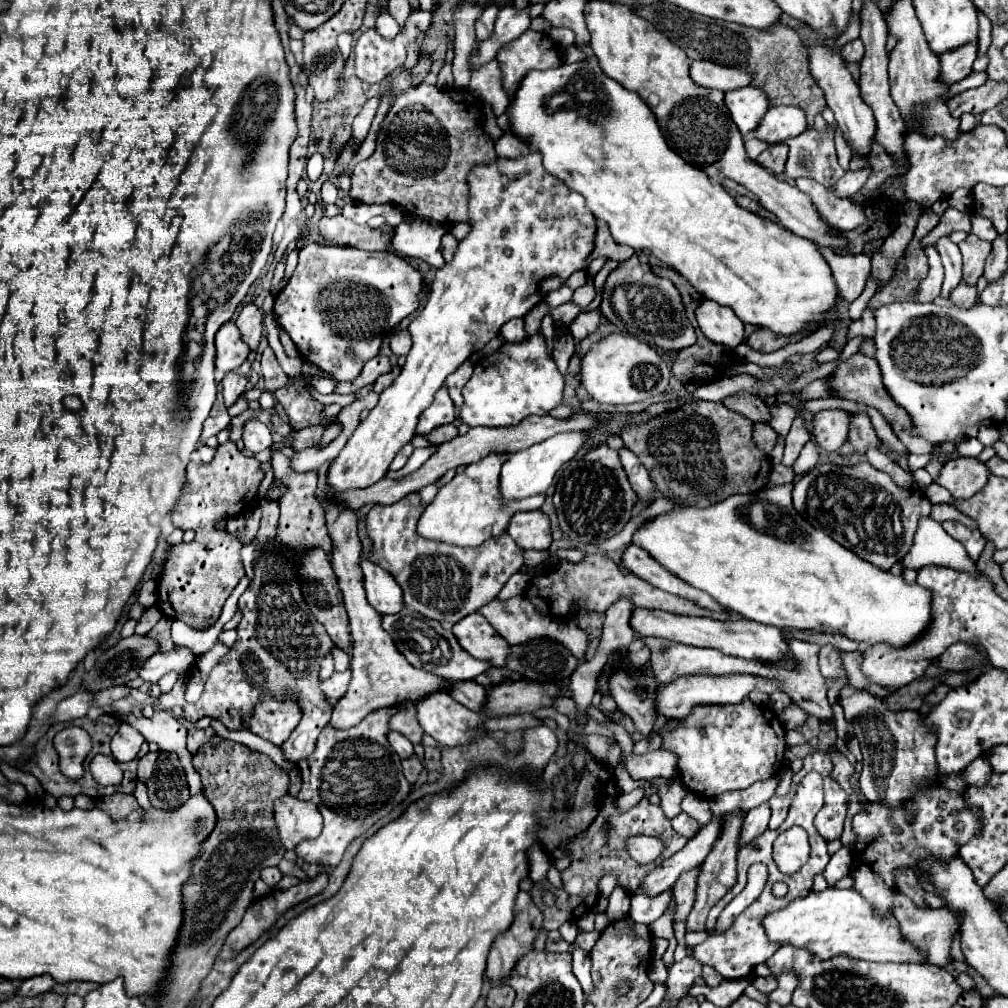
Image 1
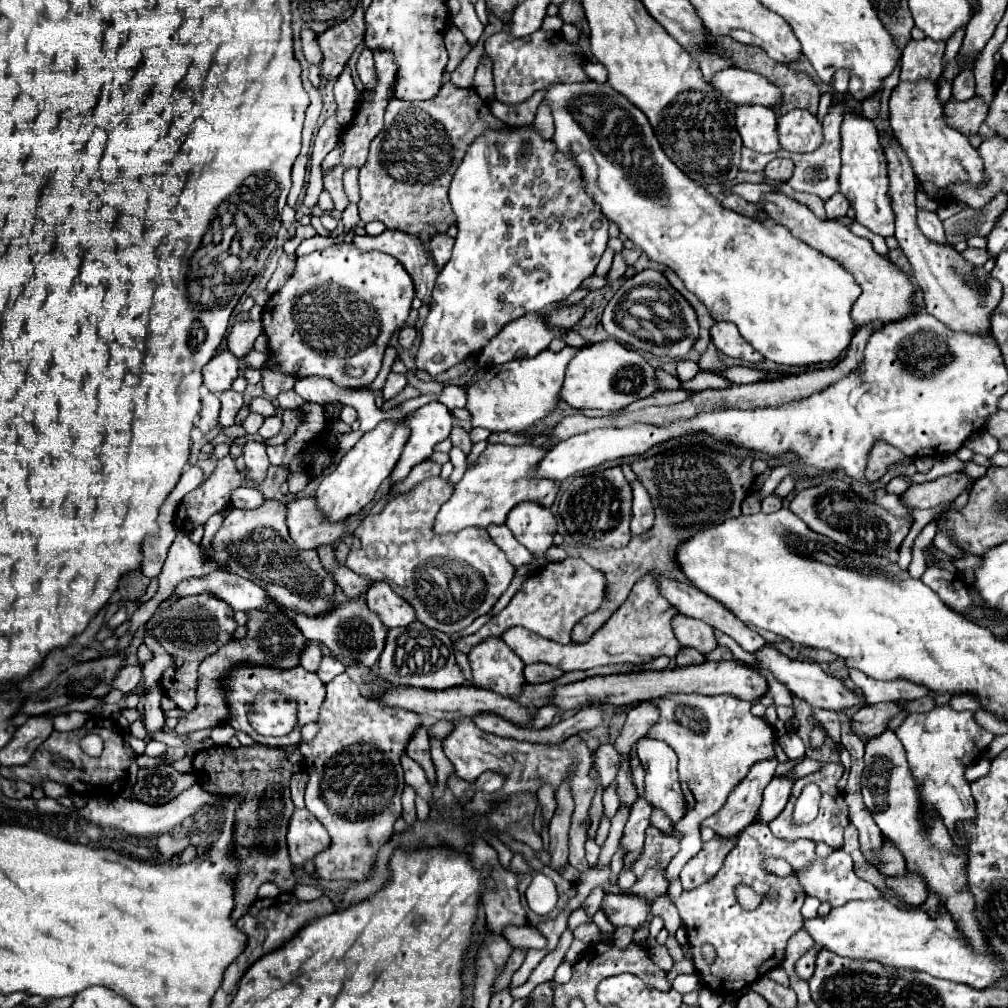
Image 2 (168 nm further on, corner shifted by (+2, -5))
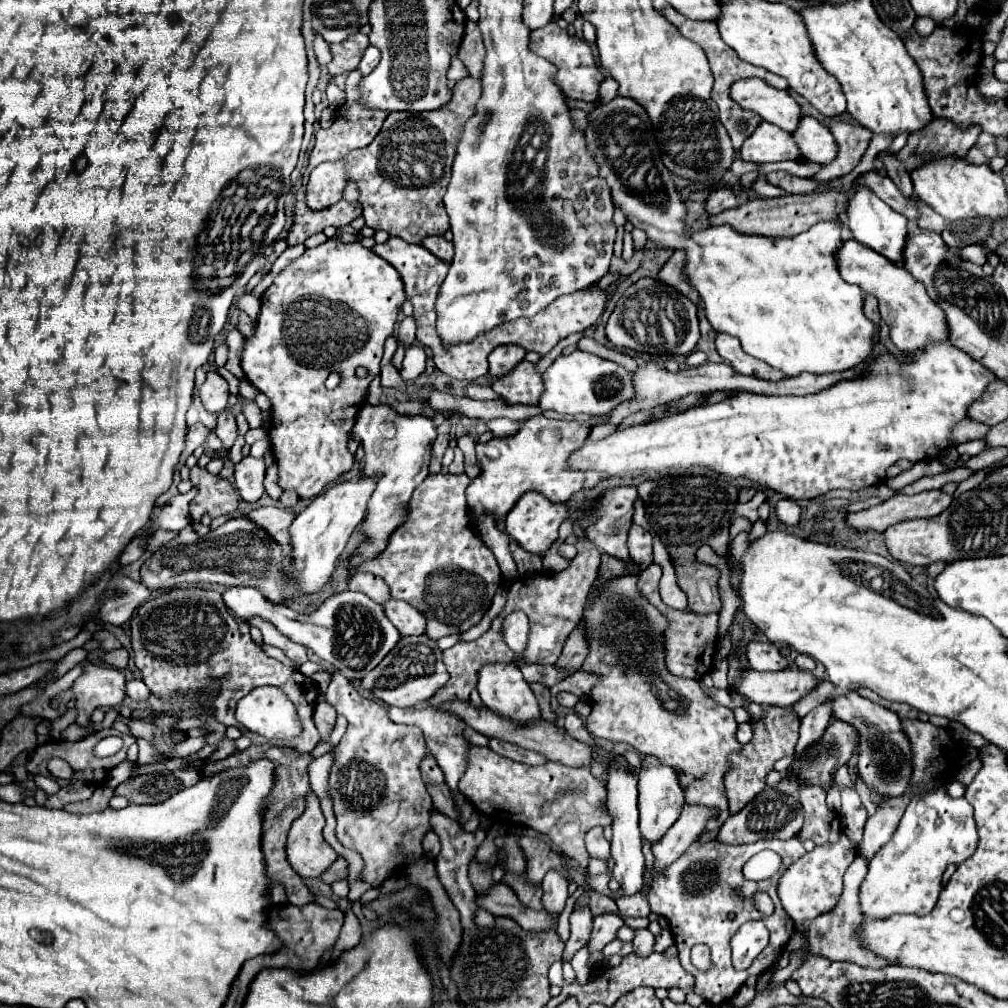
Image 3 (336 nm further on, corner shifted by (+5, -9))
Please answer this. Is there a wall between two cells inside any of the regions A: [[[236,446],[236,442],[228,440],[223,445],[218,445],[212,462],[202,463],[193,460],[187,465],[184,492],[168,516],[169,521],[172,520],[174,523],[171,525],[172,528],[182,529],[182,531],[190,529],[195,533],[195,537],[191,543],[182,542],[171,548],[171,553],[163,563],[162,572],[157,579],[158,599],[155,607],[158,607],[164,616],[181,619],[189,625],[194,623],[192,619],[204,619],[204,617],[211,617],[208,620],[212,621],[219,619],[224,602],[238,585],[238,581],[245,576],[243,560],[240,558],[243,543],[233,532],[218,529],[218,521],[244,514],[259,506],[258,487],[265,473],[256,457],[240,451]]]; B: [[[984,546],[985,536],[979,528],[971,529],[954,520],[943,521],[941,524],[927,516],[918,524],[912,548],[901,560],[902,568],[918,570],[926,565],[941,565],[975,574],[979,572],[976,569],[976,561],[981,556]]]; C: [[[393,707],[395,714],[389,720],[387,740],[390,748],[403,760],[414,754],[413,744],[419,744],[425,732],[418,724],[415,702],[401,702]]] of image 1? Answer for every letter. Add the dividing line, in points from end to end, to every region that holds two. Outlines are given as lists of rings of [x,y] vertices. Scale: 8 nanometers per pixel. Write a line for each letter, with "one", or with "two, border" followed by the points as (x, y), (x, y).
A: one
B: two, border (942, 524), (941, 526), (945, 531), (961, 544), (965, 552), (975, 562)
C: two, border (390, 730), (401, 733), (412, 744)

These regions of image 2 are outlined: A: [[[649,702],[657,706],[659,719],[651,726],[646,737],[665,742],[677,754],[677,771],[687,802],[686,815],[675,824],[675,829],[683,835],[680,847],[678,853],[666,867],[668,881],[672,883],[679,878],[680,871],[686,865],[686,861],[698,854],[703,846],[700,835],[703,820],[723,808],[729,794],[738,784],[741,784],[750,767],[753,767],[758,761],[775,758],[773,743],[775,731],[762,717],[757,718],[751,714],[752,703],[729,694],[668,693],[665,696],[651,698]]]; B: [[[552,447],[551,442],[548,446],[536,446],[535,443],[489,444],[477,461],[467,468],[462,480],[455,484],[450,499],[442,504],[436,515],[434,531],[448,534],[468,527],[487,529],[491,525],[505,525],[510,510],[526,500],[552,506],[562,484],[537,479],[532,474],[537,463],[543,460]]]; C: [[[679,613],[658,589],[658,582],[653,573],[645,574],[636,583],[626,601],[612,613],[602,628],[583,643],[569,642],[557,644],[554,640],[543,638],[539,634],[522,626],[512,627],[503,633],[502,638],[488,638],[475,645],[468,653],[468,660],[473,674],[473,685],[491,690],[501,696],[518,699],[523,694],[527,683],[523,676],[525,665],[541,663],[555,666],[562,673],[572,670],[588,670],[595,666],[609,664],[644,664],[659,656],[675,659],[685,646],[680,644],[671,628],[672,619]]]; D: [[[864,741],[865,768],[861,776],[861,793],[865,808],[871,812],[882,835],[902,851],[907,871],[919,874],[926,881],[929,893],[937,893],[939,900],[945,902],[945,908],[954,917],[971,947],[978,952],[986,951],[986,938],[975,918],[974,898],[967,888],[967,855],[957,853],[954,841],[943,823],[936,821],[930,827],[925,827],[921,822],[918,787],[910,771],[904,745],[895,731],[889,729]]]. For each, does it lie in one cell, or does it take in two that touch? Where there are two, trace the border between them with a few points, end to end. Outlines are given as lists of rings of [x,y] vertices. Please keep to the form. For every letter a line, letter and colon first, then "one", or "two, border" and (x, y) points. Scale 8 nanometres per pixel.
A: one
B: one
C: two, border (500, 639), (513, 651), (525, 664)
D: one

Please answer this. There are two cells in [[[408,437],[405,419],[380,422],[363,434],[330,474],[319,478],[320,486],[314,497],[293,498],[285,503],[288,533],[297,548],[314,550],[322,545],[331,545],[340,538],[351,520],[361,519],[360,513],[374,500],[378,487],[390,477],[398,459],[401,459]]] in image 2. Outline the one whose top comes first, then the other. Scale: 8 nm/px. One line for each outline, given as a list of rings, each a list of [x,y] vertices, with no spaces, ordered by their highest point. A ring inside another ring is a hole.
[[[405,419],[402,421],[384,420],[380,422],[356,442],[346,453],[341,462],[320,479],[320,486],[314,495],[316,509],[328,523],[340,523],[352,516],[359,515],[374,500],[378,487],[390,477],[398,459],[401,459],[409,437],[409,428]]]
[[[314,497],[293,498],[285,503],[285,506],[290,539],[302,550],[314,550],[322,545],[333,544],[340,538],[351,520],[361,519],[359,514],[340,523],[328,523],[316,509]]]

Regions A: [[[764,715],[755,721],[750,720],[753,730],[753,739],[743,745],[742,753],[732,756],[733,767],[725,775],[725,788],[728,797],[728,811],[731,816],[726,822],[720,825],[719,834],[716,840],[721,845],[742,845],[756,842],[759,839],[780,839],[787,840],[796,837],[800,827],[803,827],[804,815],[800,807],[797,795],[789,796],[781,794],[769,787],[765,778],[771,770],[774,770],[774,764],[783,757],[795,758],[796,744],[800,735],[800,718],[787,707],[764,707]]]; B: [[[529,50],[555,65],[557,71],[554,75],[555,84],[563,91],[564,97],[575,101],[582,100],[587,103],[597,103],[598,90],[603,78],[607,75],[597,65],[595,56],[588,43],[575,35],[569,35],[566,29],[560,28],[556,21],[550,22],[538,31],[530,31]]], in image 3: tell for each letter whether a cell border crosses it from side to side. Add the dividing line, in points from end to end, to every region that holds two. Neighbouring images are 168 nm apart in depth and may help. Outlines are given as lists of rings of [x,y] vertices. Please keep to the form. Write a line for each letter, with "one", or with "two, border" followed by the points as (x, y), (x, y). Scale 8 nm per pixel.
A: two, border (766, 784), (742, 808), (731, 816)
B: one

